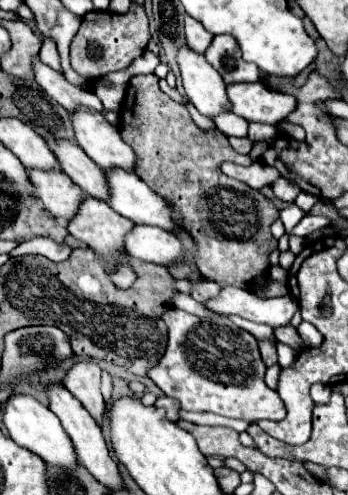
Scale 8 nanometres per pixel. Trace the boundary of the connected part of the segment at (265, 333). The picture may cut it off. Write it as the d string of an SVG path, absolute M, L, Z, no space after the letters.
M236 315L224 316L232 319L240 329L252 333L252 335L254 335L256 339L260 339L260 341L262 341L262 339L272 339L272 341L276 341L276 339L274 339L274 329L272 329L270 325L264 325L264 323L252 323L252 321L246 321L246 319L242 319L242 317Z

